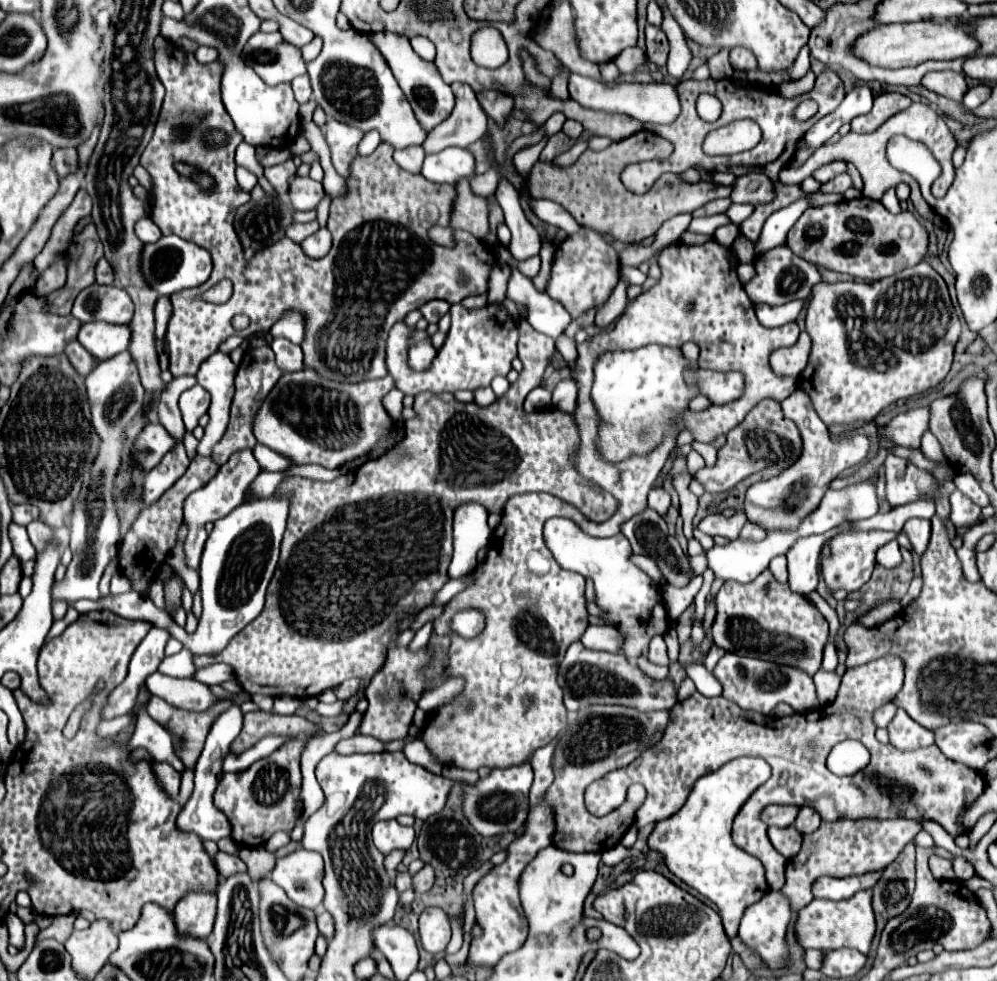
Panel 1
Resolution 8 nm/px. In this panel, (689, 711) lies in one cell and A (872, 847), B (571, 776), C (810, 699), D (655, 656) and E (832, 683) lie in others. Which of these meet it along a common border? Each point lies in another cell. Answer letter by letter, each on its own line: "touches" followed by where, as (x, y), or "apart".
A: touches (874, 819)
B: touches (630, 785)
C: touches (735, 704)
D: apart
E: touches (835, 695)

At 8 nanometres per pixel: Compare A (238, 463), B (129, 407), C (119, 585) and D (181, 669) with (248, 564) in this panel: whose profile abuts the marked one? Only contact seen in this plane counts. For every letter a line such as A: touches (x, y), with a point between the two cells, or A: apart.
A: touches (230, 512)
B: touches (87, 599)
C: touches (121, 593)
D: touches (189, 650)

